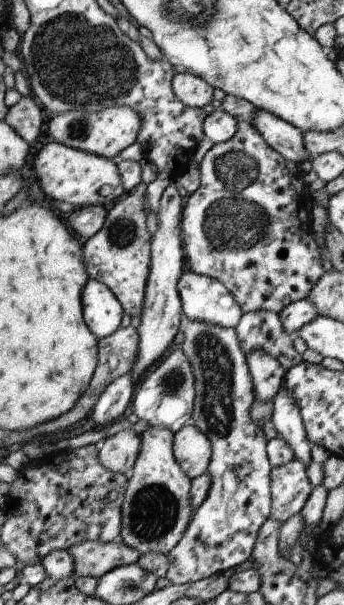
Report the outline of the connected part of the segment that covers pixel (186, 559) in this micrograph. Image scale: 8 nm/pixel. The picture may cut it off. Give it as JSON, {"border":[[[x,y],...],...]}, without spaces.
{"border":[[[189,320],[183,327],[183,343],[179,347],[187,356],[194,373],[196,396],[190,423],[197,426],[212,445],[212,456],[206,471],[210,475],[208,494],[194,511],[179,543],[168,553],[167,579],[173,584],[186,584],[233,569],[252,557],[259,528],[270,517],[270,473],[273,467],[266,452],[268,439],[263,427],[253,422],[249,414],[256,397],[246,355],[240,346],[236,329]]]}

